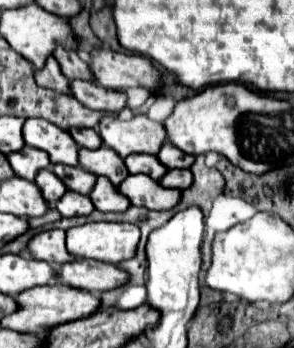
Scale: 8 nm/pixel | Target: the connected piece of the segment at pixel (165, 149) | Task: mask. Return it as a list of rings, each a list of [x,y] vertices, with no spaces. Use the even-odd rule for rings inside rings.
[[[165,142],[157,154],[159,162],[167,168],[189,168],[193,164],[193,156],[191,154],[183,154],[179,148],[171,146],[169,142]]]

